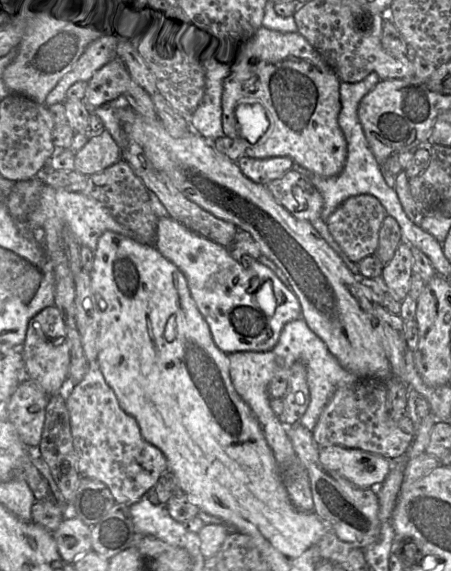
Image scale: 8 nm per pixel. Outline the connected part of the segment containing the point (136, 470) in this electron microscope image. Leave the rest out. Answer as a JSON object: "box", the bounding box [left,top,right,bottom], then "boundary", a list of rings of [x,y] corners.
{"box":[65,360,168,505],"boundary":[[[97,360],[89,362],[84,378],[73,386],[65,399],[69,412],[73,447],[80,476],[104,483],[114,500],[131,505],[168,470],[162,451],[142,437],[139,426],[119,405],[114,391],[104,380]]]}

